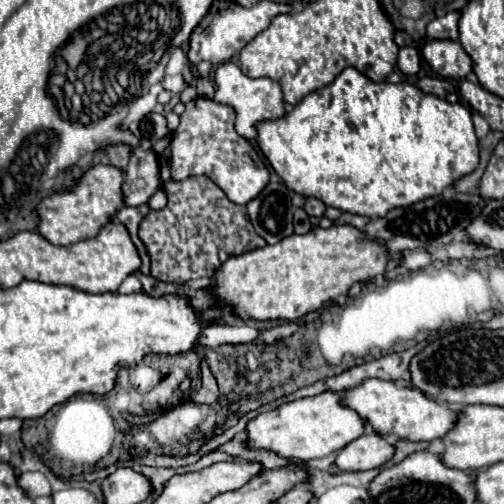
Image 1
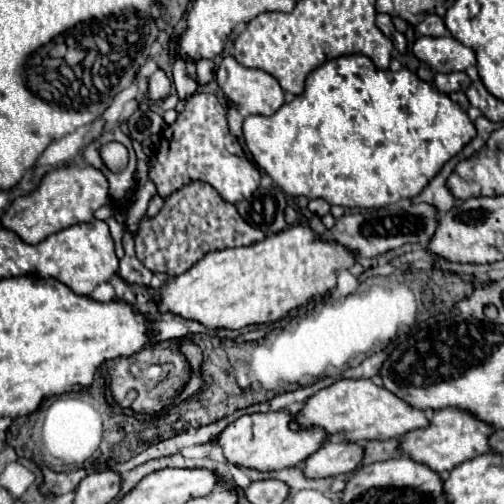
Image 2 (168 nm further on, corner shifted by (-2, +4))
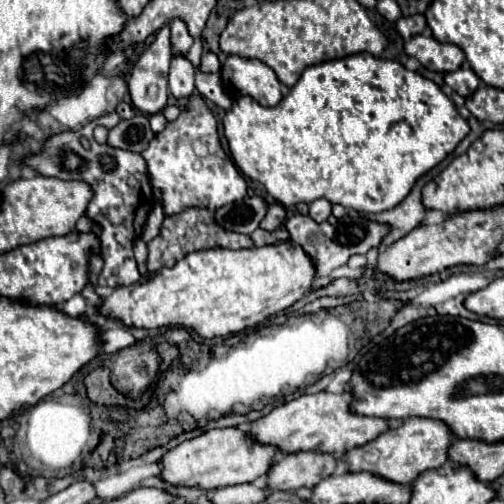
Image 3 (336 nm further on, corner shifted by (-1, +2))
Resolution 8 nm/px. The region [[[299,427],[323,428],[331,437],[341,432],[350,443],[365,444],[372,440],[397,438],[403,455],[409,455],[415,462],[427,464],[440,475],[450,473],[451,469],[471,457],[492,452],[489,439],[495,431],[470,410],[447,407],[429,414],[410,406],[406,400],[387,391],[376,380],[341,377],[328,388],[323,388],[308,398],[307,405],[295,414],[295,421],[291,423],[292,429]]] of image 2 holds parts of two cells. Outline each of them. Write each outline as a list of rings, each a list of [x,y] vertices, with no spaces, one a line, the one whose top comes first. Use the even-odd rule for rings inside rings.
[[[338,378],[328,388],[315,392],[308,398],[307,405],[295,414],[292,429],[299,427],[319,427],[333,437],[344,434],[350,443],[367,443],[367,441],[385,441],[399,439],[407,432],[427,428],[430,414],[406,403],[394,393],[387,391],[380,382],[367,378]]]
[[[455,407],[442,408],[430,412],[430,424],[427,428],[407,432],[405,436],[399,438],[401,453],[409,455],[415,462],[427,464],[440,475],[446,475],[455,466],[463,464],[463,461],[492,452],[489,439],[494,431],[490,424],[480,420],[470,410]]]

